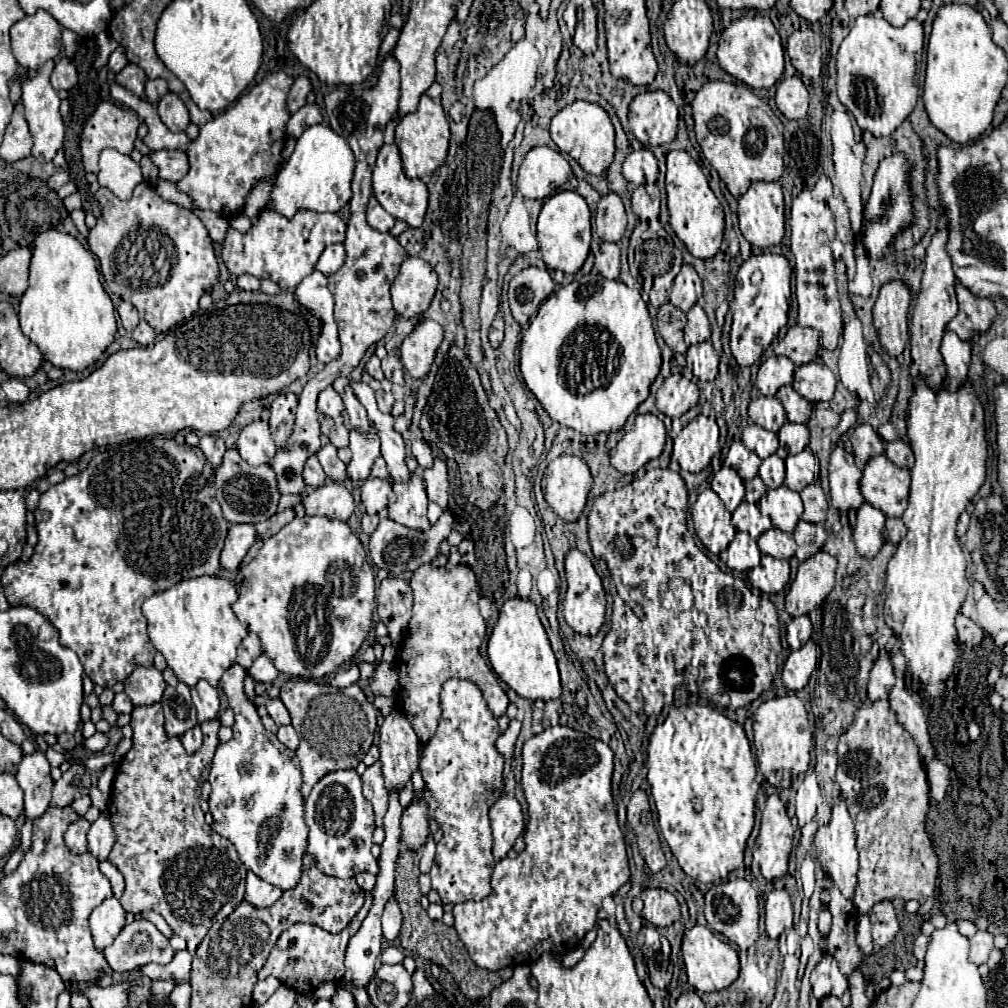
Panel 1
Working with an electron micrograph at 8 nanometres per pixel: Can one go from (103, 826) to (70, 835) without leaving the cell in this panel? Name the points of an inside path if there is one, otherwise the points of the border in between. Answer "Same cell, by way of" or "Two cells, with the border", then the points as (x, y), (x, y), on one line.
Two cells, with the border (88, 853), (89, 847), (87, 834), (89, 833), (91, 823)

